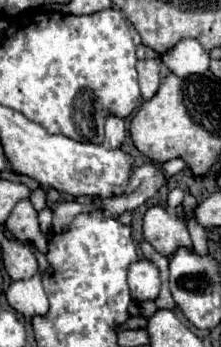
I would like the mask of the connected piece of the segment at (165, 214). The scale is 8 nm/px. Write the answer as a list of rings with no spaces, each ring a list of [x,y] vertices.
[[[154,206],[144,214],[144,238],[166,258],[170,258],[178,248],[192,250],[186,224],[160,206]]]

